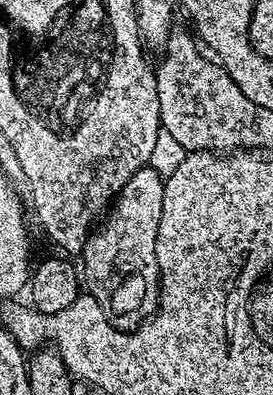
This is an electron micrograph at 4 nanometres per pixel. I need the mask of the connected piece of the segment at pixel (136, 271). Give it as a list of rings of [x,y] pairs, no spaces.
[[[151,166],[139,168],[107,209],[103,217],[104,229],[97,236],[96,233],[89,235],[84,243],[83,275],[88,275],[94,283],[100,284],[104,291],[103,299],[113,313],[144,311],[144,314],[151,314],[156,311],[159,275],[156,239],[158,222],[162,218],[164,181],[165,177],[160,176]]]

